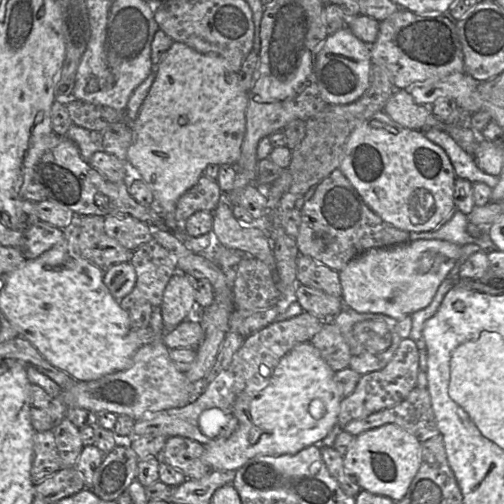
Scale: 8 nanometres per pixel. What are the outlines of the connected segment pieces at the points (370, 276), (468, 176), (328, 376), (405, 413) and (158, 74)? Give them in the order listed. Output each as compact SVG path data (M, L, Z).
M420 239L387 248L369 249L348 262L339 272L342 300L347 308L359 313L381 313L399 321L430 305L438 287L459 257L460 246L439 239Z
M425 129L425 136L442 147L453 165L456 177L463 178L471 183L482 182L493 189L499 182L499 176L483 172L475 163L472 155L464 151L456 141L445 131Z
M311 341L295 346L280 360L268 386L256 393L242 392L237 397L233 407L233 413L238 419L236 430L223 443L206 445L204 462L212 470L236 472L256 456L294 455L302 449L322 441L338 424L340 404L345 398L334 379L335 373Z
M418 386L413 388L407 398L398 405L372 413L362 419L352 420L343 427L343 430L357 436L388 423L399 425L421 443L440 433L430 393L427 388Z
M174 41L155 66L155 80L137 118L130 123L133 141L127 152L127 161L134 175L139 176L153 192L155 207L163 218L164 227L177 231L182 225L175 221L177 201L197 183L206 167L210 164L236 166L246 132L248 92L242 88L239 74L233 71L226 59L202 54L182 42Z

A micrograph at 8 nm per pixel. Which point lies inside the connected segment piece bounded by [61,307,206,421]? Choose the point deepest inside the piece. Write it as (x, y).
(152, 383)

